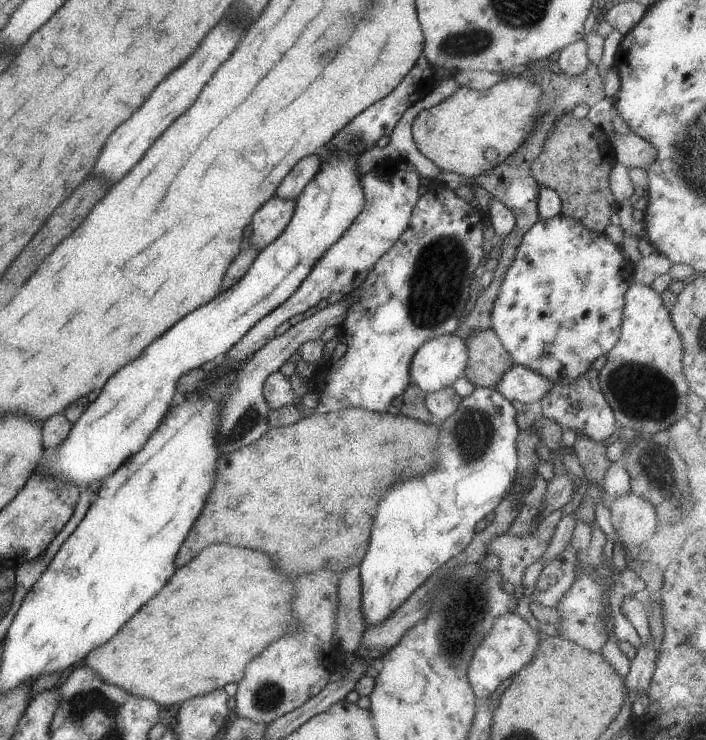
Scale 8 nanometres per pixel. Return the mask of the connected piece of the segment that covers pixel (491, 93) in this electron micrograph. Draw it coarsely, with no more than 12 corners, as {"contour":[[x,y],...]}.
{"contour":[[528,77],[458,87],[412,125],[444,172],[476,180],[532,134]]}

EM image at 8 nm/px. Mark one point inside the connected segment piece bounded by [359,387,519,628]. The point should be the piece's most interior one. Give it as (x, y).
(423, 522)

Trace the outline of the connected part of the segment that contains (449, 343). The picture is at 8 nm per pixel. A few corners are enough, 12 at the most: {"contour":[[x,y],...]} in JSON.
{"contour":[[455,333],[416,351],[411,382],[424,394],[464,376],[467,344]]}

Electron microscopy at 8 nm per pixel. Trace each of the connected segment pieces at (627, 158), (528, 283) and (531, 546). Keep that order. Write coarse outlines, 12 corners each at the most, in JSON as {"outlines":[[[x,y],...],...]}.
{"outlines":[[[636,133],[609,136],[615,160],[628,170],[646,169],[654,145]],[[560,214],[491,312],[514,364],[574,382],[620,338],[635,265]],[[562,509],[524,536],[489,541],[501,580],[518,597],[524,570],[546,552]]]}

